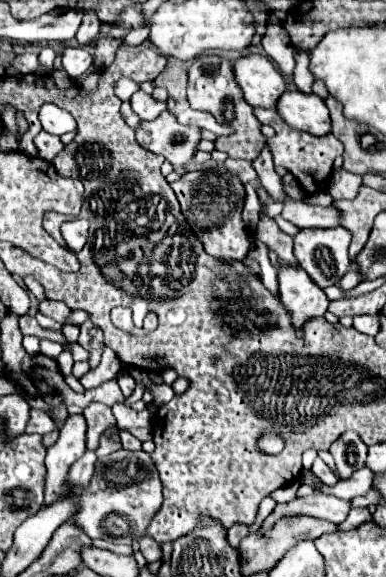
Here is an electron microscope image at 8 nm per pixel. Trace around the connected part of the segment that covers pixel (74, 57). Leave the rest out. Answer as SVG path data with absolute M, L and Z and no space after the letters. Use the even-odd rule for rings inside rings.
M66 47L62 53L62 67L72 79L76 79L92 67L92 55L82 47Z

